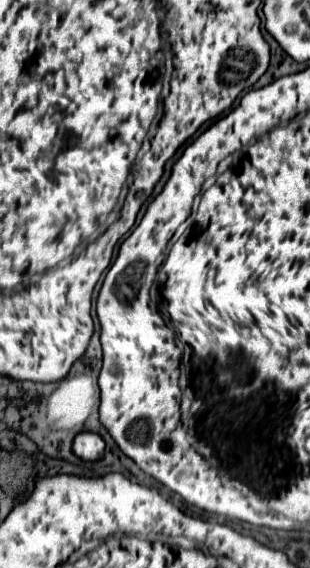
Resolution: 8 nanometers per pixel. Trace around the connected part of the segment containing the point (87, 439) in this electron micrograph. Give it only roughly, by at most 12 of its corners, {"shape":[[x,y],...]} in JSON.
{"shape":[[82,431],[74,437],[74,453],[96,461],[104,453],[98,433]]}

